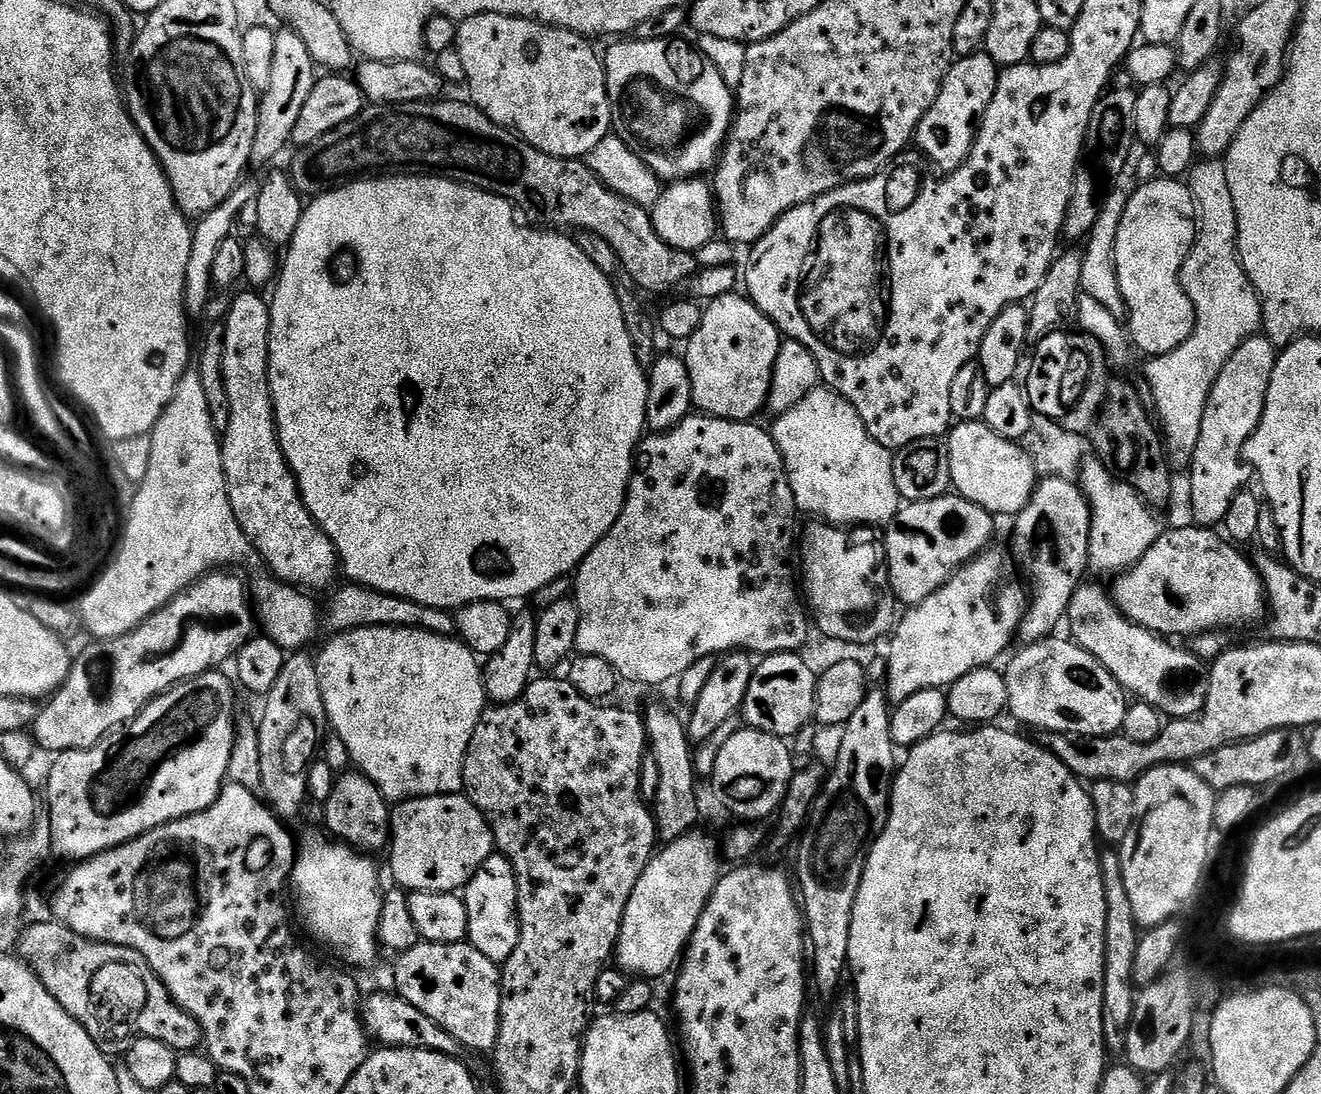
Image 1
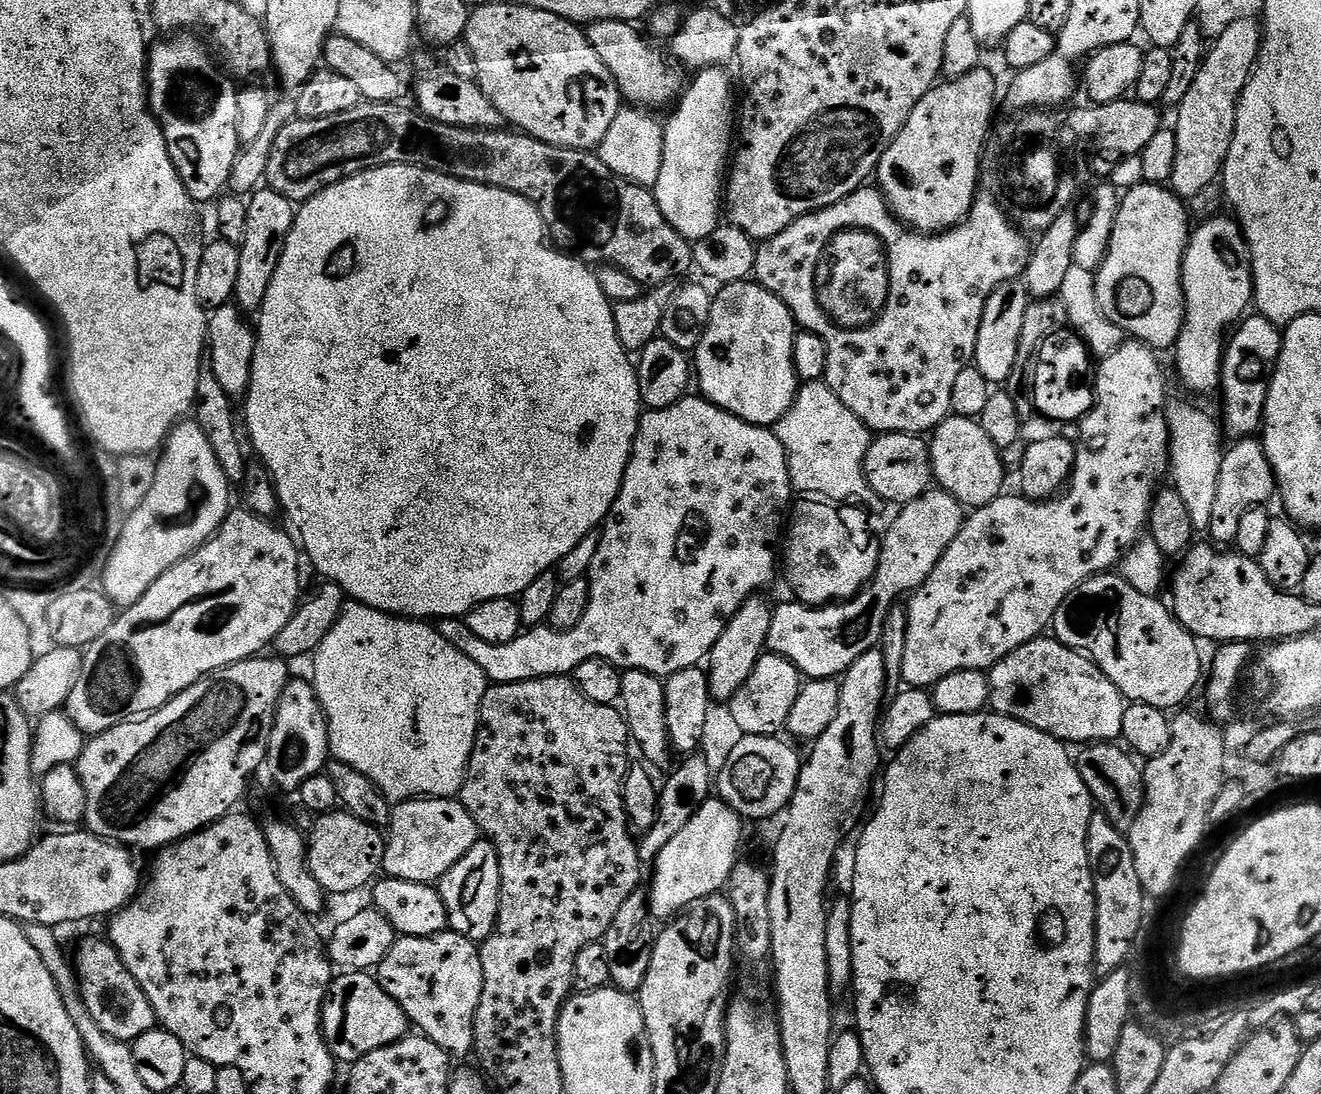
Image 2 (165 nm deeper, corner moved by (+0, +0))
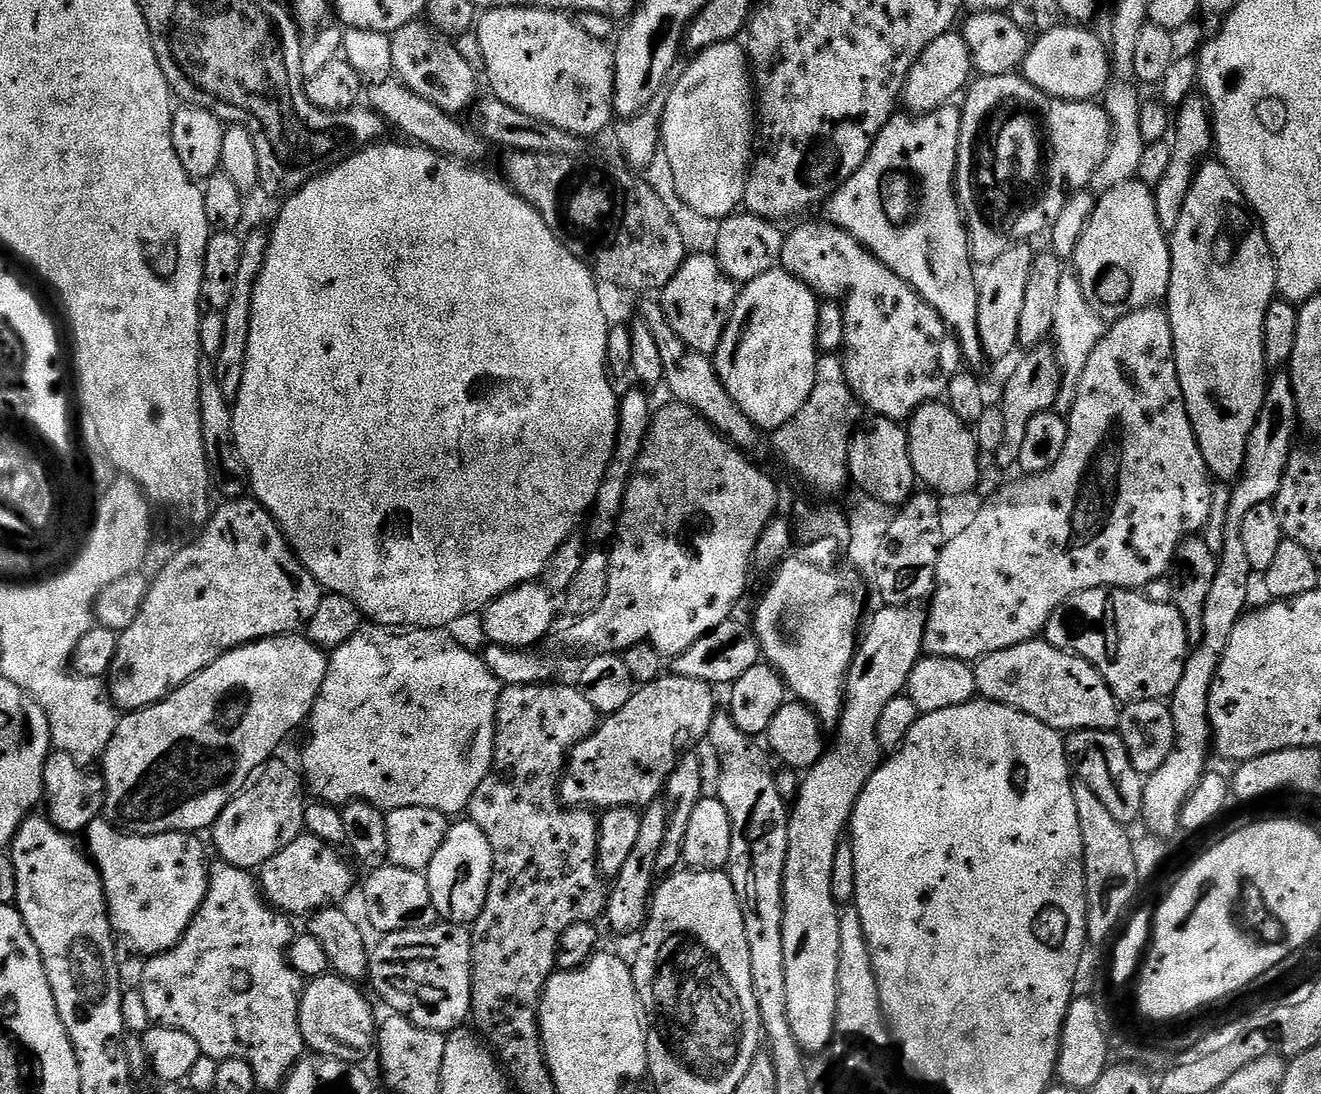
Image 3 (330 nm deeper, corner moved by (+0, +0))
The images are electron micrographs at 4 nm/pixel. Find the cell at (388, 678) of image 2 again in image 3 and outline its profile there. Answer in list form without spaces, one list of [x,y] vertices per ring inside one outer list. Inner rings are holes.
[[[369,623],[367,626],[361,626],[349,640],[342,642],[342,646],[331,649],[326,678],[322,682],[319,694],[316,695],[310,723],[307,725],[308,741],[304,744],[304,753],[300,756],[300,764],[298,763],[303,783],[309,793],[312,791],[316,795],[313,797],[317,801],[343,806],[351,804],[353,800],[365,800],[367,804],[373,804],[381,810],[422,806],[438,810],[449,818],[459,817],[467,809],[474,790],[492,767],[492,751],[496,741],[496,703],[502,684],[487,668],[483,655],[476,653],[475,656],[470,649],[463,648],[450,633],[451,631],[439,628],[397,630],[382,624]]]

